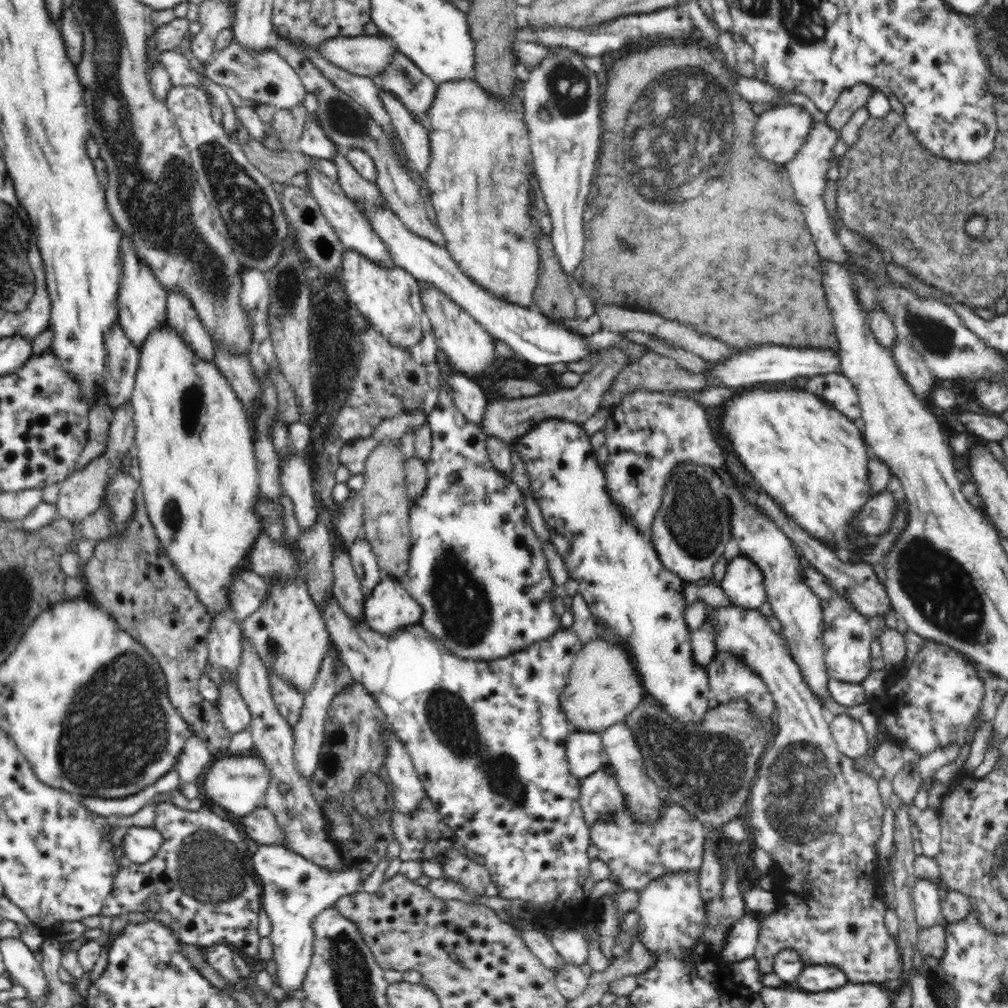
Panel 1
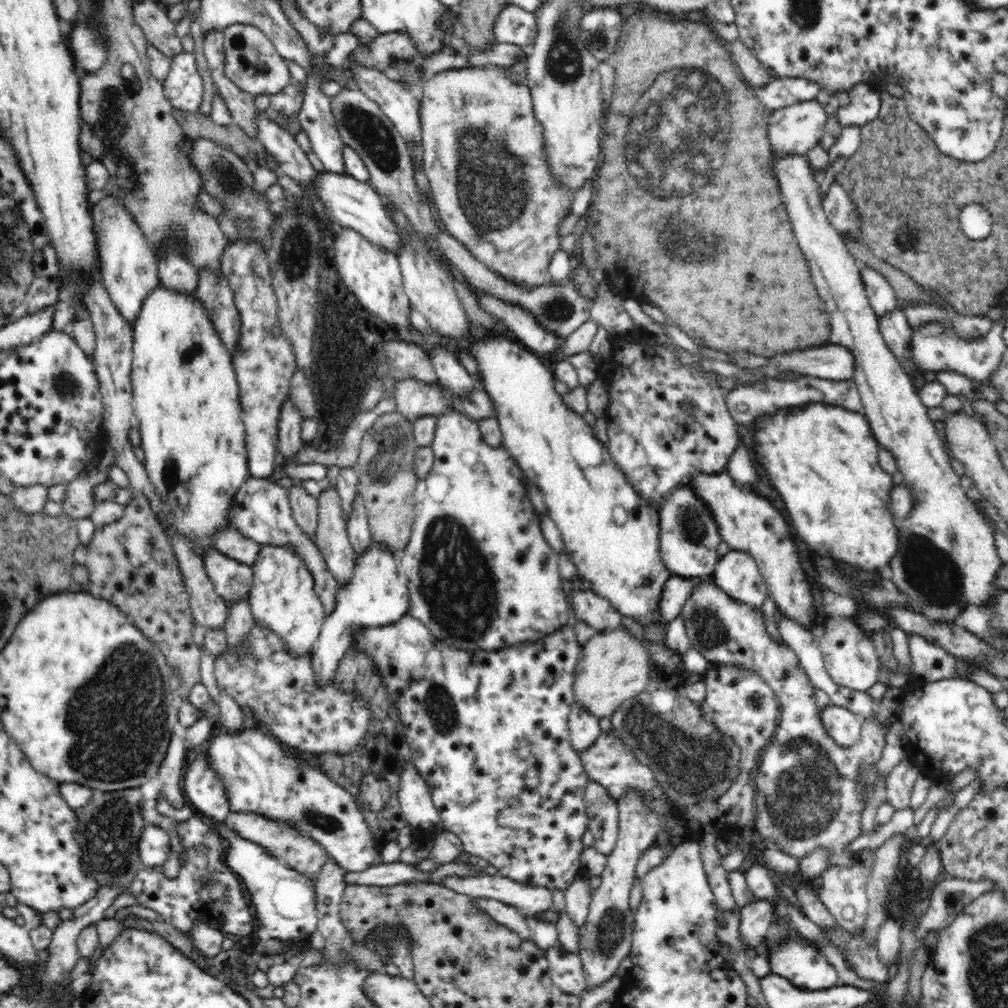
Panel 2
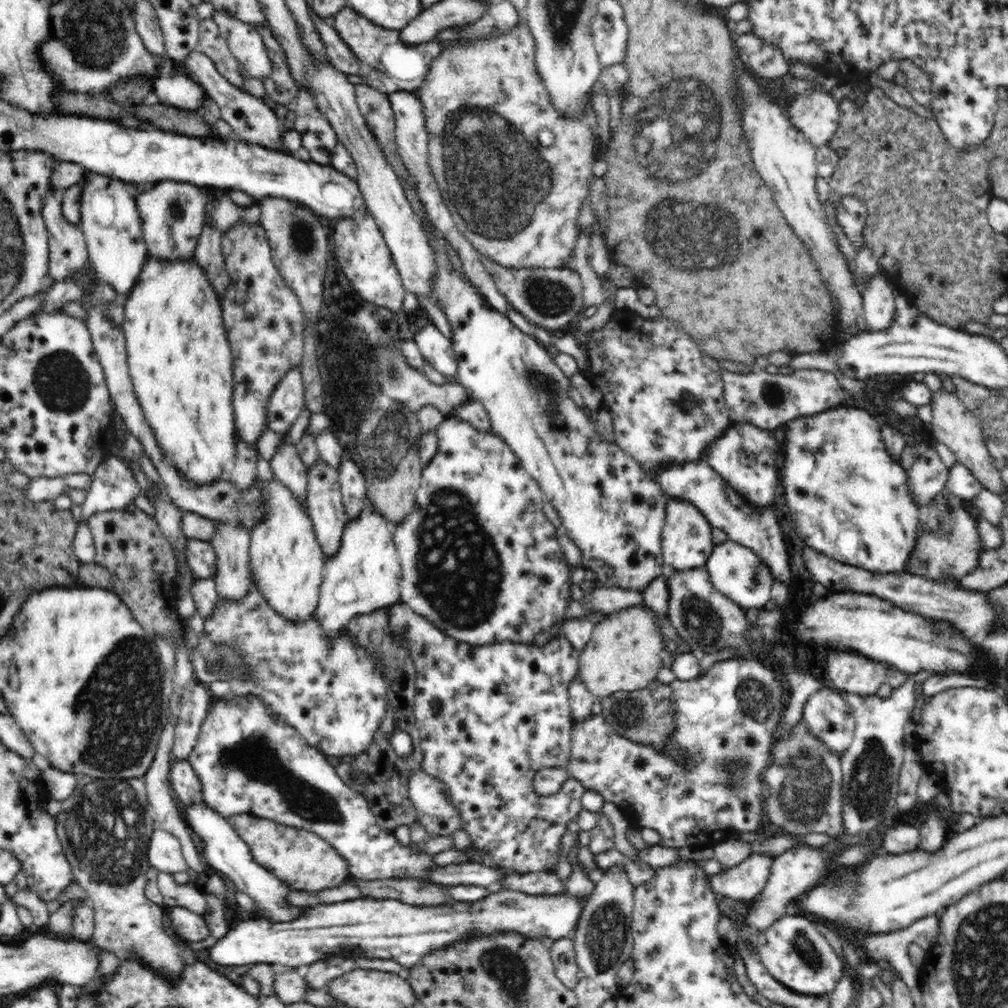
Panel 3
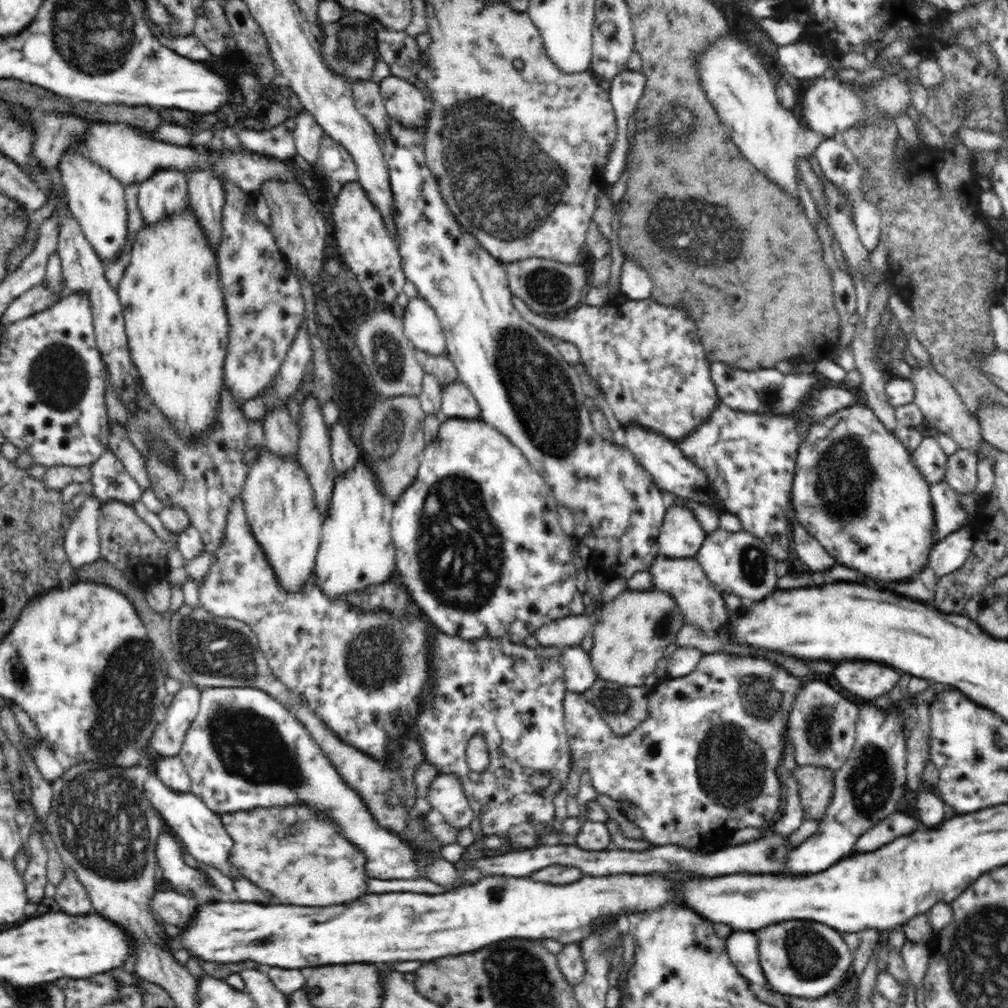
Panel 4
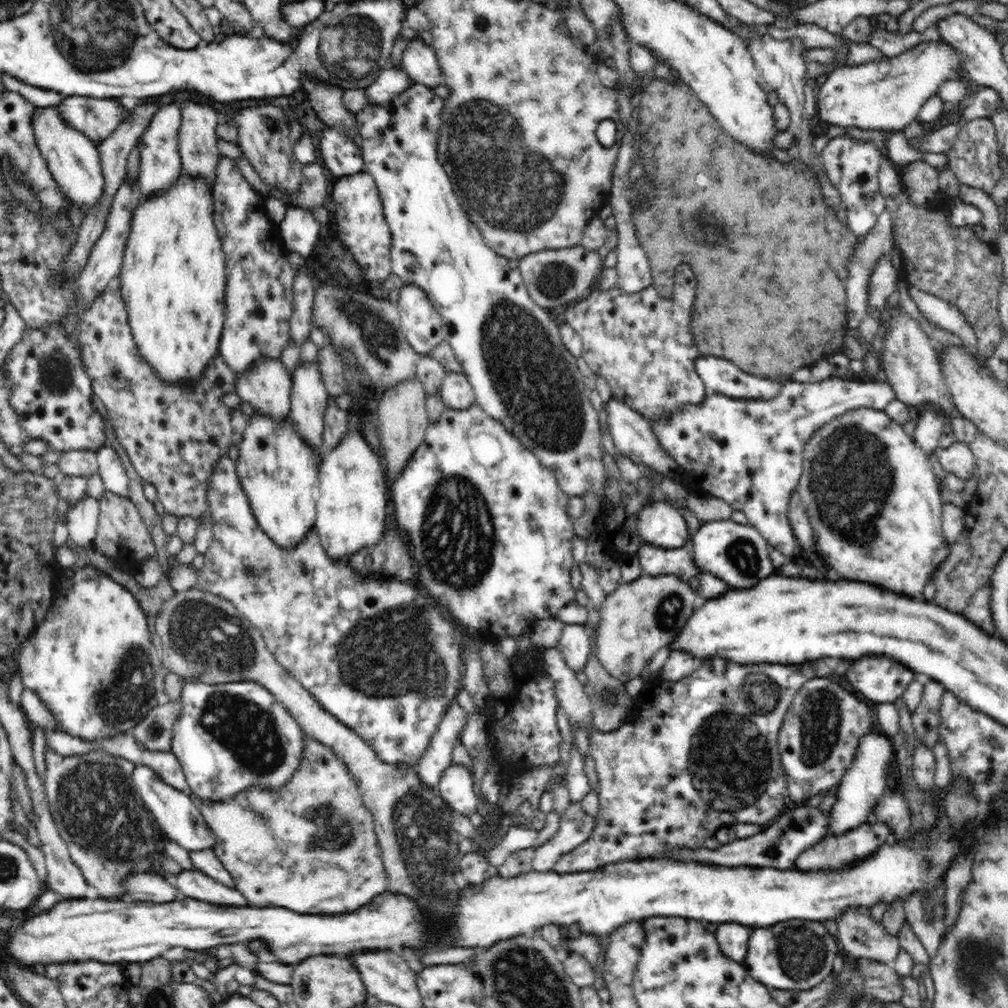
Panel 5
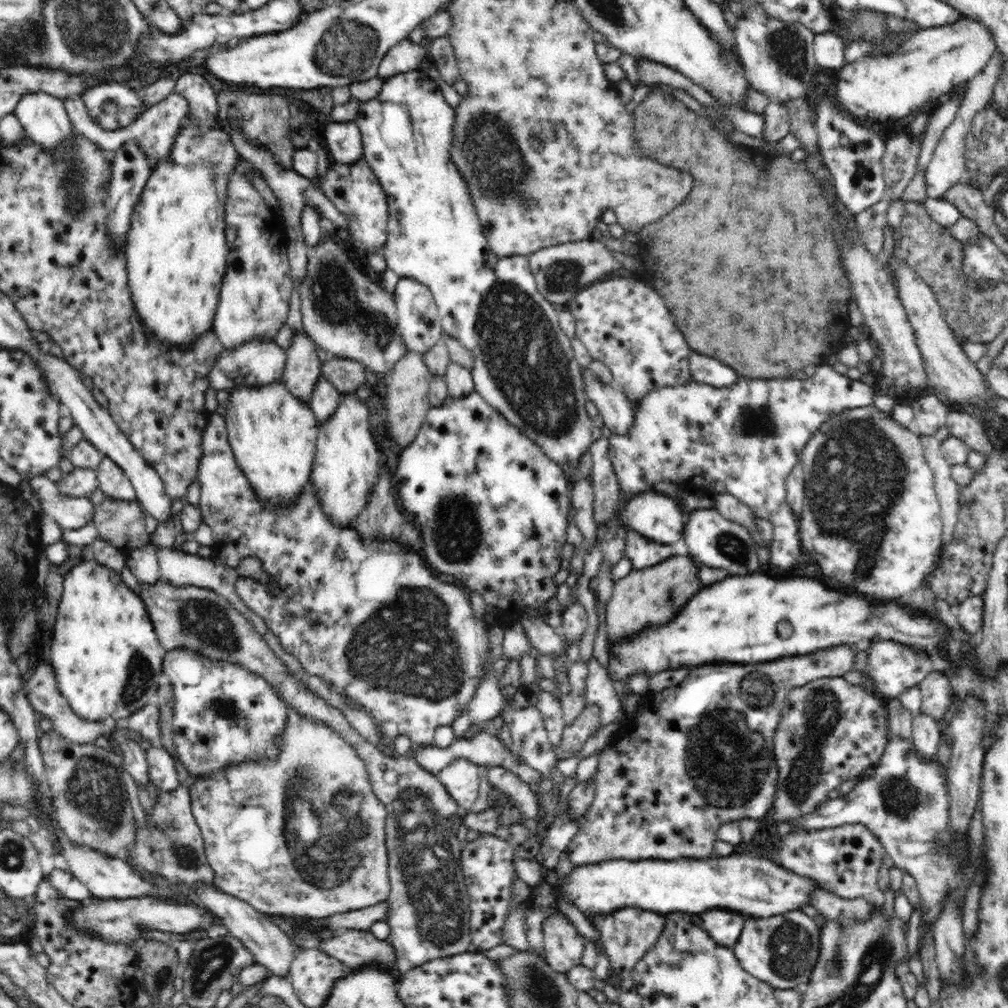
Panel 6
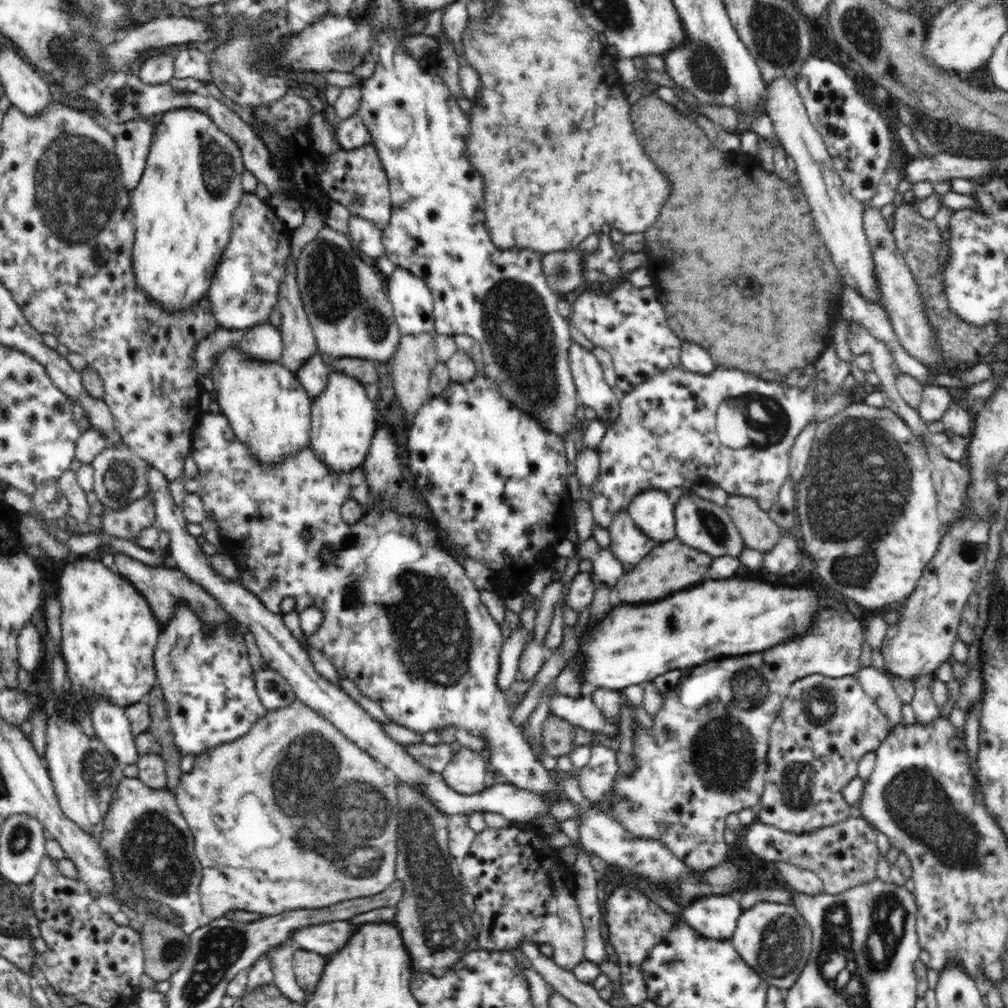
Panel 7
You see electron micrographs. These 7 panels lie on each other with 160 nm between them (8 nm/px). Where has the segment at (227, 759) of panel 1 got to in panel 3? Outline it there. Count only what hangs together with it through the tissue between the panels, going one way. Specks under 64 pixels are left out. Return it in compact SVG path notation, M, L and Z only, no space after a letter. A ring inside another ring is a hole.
M173 760L170 772L170 785L174 795L186 804L203 804L202 784L188 760Z

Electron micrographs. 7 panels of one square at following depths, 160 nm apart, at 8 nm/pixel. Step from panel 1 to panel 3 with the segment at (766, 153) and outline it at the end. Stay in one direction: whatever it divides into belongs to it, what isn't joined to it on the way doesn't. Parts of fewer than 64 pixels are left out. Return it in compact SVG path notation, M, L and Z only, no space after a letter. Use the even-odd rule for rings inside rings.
M812 88L798 94L784 109L791 125L816 148L827 144L839 127L838 102L830 96L830 91Z

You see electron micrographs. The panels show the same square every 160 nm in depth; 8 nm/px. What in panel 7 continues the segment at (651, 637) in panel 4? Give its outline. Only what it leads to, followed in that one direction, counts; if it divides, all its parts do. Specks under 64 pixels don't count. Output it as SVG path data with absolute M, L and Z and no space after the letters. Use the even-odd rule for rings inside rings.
M678 538L659 543L632 570L625 572L615 584L619 604L646 604L668 598L678 590L684 590L707 578L712 557L701 550L690 548Z

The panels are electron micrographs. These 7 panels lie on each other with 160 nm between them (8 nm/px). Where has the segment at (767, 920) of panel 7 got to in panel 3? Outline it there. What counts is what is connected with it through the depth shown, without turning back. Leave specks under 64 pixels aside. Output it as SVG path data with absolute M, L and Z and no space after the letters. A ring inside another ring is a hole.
M788 914L778 918L770 928L759 934L758 940L756 940L756 951L768 972L790 991L798 994L815 997L829 996L835 990L836 984L840 982L840 978L848 974L848 968L836 955L828 939L818 932L812 921L802 915Z

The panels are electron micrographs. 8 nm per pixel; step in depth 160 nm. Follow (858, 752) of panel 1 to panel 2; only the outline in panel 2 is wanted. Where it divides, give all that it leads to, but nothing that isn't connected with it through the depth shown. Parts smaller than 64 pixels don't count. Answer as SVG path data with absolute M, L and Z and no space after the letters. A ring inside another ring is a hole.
M832 704L830 707L822 708L821 718L827 734L837 746L850 748L861 740L863 720L846 707Z

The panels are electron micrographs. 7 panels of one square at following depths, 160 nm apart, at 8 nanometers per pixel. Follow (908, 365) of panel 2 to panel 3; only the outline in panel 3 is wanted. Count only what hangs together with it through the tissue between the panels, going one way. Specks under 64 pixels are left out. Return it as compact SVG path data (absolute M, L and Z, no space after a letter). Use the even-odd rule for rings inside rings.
M883 271L872 276L863 286L861 294L864 318L869 330L878 331L890 328L894 312L897 312L894 299L896 290L897 287L890 284Z

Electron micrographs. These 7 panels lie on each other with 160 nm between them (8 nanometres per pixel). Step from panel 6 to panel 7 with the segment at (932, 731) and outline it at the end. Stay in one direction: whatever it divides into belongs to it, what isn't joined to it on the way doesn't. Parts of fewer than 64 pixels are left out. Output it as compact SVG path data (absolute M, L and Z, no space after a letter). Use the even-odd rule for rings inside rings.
M931 673L912 678L915 692L911 705L914 709L915 722L922 725L930 725L939 718L941 713L931 691L931 682L934 680L934 676L935 673Z

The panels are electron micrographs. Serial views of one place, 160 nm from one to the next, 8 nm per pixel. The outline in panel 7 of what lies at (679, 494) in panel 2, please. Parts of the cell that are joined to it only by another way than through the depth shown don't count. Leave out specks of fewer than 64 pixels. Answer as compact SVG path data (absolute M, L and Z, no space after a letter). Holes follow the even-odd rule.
M649 490L637 494L630 501L626 512L648 538L659 544L677 538L675 504L673 493Z

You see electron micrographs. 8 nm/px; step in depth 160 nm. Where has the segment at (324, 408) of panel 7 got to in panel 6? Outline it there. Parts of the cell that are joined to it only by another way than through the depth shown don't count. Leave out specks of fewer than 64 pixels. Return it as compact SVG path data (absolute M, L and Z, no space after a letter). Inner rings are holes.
M353 392L342 393L338 408L326 422L318 423L318 438L316 452L311 472L311 481L319 502L322 504L322 513L326 515L334 526L346 528L351 526L354 518L368 507L370 490L380 476L380 452L374 444L374 434L370 428L370 411L364 404L354 397Z

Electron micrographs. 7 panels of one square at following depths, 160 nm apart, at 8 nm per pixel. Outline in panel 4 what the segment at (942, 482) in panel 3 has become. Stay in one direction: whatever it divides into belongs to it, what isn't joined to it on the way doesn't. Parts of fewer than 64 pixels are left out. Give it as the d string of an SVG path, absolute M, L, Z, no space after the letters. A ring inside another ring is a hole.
M936 436L924 437L912 453L913 463L930 485L945 480L947 458Z

